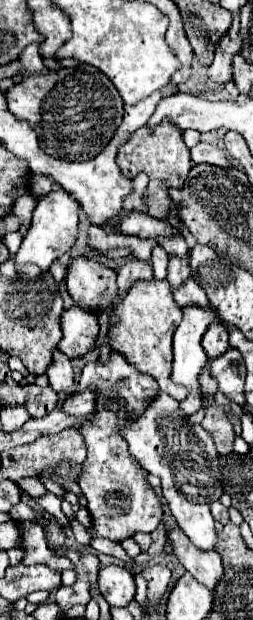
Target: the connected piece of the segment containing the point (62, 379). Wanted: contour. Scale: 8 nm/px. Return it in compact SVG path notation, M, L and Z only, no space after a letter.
M60 350L54 352L52 364L48 366L48 372L46 374L48 374L50 386L56 392L64 392L64 390L70 390L74 386L74 372L72 372L70 360Z

